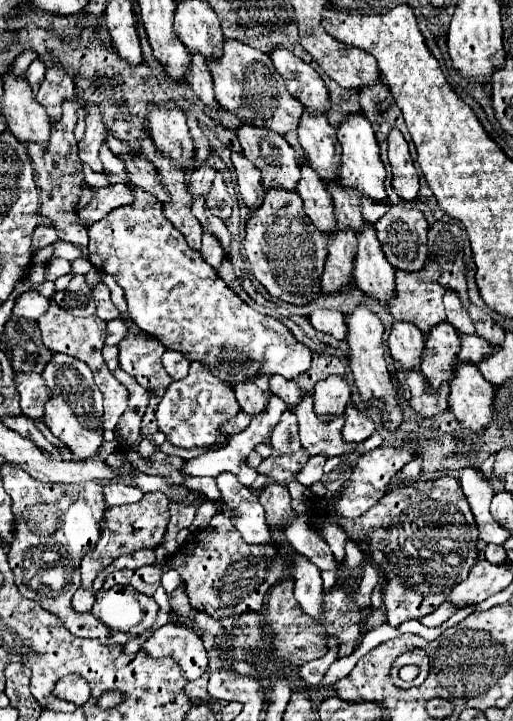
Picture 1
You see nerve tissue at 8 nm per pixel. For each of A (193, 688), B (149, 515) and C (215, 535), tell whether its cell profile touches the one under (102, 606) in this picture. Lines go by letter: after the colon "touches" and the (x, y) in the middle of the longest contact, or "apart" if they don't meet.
A: apart
B: touches (93, 603)
C: touches (139, 592)

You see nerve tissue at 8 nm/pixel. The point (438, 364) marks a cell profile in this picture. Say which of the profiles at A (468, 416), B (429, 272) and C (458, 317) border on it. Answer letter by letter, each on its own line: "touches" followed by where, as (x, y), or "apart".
A: touches (454, 373)
B: touches (433, 328)
C: touches (453, 327)

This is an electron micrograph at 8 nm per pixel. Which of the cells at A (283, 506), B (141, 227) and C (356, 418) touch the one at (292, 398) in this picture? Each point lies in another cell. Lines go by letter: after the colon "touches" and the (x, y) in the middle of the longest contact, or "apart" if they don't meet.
A: apart
B: touches (282, 376)
C: apart

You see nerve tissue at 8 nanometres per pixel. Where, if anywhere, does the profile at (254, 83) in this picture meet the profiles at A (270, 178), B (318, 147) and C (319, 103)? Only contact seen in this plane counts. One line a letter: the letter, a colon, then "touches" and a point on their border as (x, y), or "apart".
A: touches (264, 126)
B: touches (298, 120)
C: touches (285, 83)

